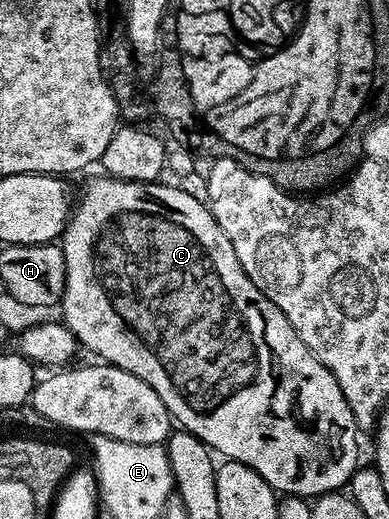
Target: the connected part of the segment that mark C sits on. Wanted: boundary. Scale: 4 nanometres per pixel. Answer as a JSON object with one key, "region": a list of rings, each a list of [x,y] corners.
{"region":[[[100,177],[91,179],[85,186],[85,195],[78,202],[76,199],[65,224],[65,231],[59,239],[65,257],[65,290],[61,294],[59,311],[61,310],[60,317],[66,328],[77,337],[78,343],[84,349],[86,346],[91,353],[98,354],[102,363],[117,366],[151,384],[151,388],[159,392],[163,404],[169,409],[170,418],[178,427],[194,434],[210,451],[218,455],[221,453],[222,459],[247,464],[256,474],[263,476],[263,480],[268,486],[272,486],[274,491],[285,496],[316,500],[323,494],[332,494],[348,487],[349,477],[359,468],[359,431],[355,416],[335,376],[331,376],[331,372],[311,353],[307,344],[299,340],[287,316],[283,316],[283,312],[279,312],[279,308],[275,308],[275,304],[271,304],[271,300],[267,300],[267,296],[263,296],[259,288],[255,288],[247,272],[243,272],[243,264],[239,264],[239,256],[235,256],[235,248],[231,240],[227,240],[227,232],[219,228],[208,205],[189,196],[177,184],[164,186],[164,181],[161,180],[124,182],[122,178]]]}

